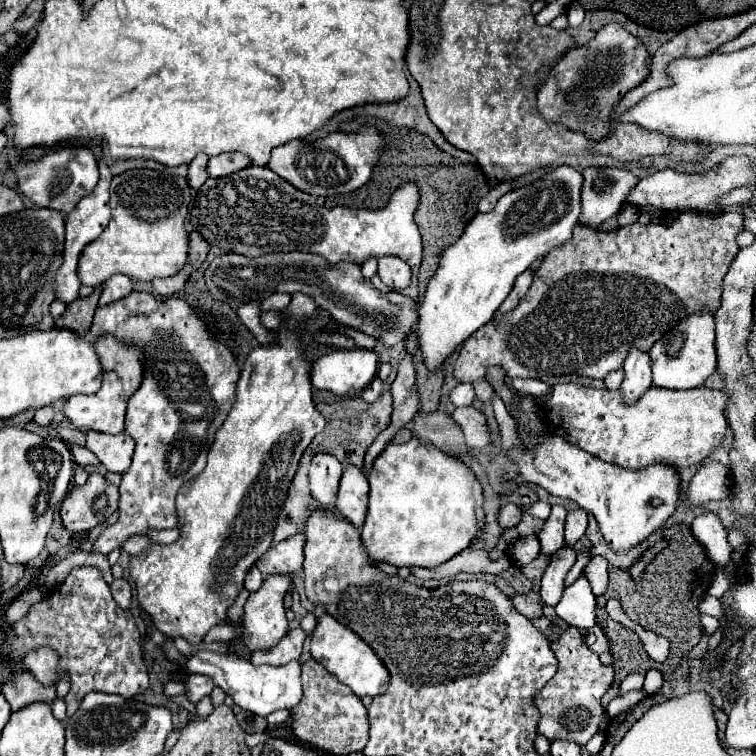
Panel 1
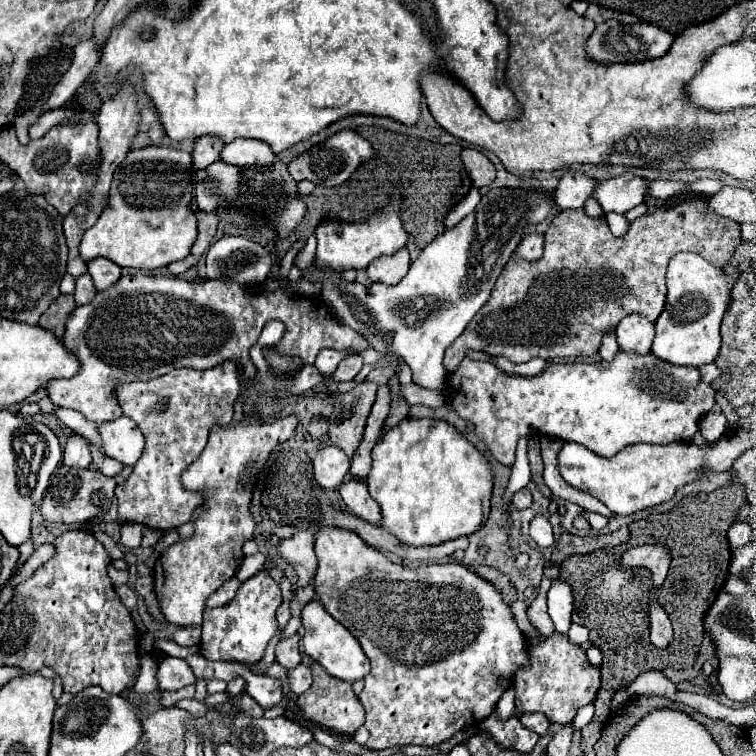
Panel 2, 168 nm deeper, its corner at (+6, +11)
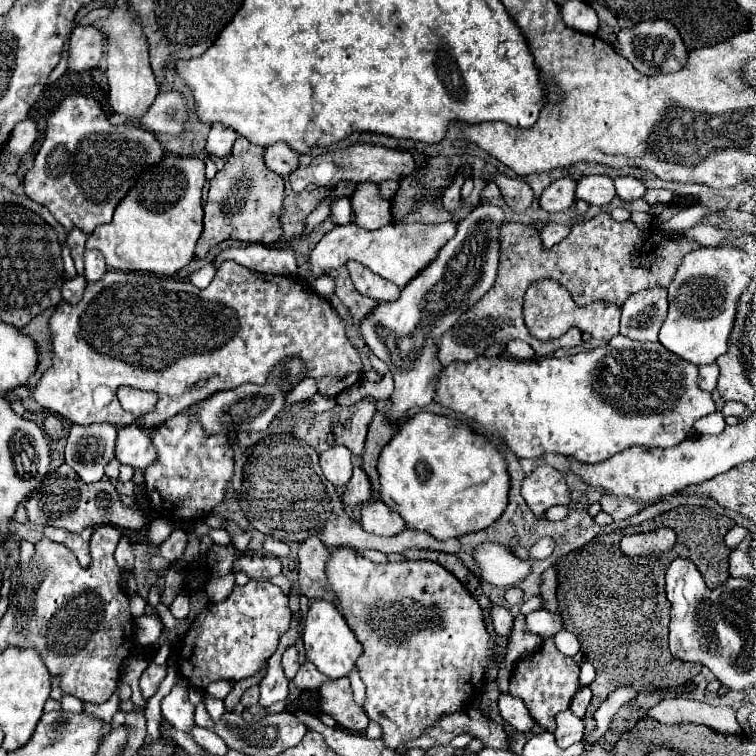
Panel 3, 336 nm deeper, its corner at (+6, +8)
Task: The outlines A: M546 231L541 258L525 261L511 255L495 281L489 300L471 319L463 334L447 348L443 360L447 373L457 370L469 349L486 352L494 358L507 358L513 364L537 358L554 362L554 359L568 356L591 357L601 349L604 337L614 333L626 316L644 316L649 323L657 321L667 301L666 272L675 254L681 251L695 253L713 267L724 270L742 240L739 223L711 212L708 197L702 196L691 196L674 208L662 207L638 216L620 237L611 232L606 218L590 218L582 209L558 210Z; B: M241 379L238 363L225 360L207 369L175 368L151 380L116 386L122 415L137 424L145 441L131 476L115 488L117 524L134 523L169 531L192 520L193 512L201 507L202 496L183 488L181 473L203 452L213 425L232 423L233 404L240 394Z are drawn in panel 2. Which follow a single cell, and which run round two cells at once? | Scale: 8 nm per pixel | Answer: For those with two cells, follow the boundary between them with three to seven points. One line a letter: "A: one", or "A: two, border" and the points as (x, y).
A: one
B: one

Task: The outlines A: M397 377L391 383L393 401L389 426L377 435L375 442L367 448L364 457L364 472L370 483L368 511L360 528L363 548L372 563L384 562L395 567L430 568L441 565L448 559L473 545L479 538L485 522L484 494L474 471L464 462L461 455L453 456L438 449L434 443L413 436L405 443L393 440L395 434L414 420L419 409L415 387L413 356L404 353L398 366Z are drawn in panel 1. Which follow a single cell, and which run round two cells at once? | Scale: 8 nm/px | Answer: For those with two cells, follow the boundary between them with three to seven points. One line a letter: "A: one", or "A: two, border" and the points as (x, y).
A: two, border (392, 439), (374, 459), (368, 474)

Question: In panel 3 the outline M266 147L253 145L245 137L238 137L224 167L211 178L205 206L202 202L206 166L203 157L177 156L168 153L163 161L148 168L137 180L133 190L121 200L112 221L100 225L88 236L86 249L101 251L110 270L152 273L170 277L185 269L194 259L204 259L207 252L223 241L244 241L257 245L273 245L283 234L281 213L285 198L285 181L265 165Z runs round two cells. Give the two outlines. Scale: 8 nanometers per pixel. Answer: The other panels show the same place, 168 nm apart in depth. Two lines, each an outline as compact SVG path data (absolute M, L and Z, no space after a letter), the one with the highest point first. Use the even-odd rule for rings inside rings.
M238 137L224 167L212 176L204 206L203 233L195 248L196 260L203 260L210 249L231 239L265 246L280 241L285 181L283 176L267 168L265 152L266 147L253 145L245 137Z
M168 153L163 161L148 168L137 180L133 190L121 200L112 221L100 225L88 236L86 249L101 251L110 270L152 273L170 277L185 269L195 259L195 248L204 228L203 183L206 166L203 157L177 156Z

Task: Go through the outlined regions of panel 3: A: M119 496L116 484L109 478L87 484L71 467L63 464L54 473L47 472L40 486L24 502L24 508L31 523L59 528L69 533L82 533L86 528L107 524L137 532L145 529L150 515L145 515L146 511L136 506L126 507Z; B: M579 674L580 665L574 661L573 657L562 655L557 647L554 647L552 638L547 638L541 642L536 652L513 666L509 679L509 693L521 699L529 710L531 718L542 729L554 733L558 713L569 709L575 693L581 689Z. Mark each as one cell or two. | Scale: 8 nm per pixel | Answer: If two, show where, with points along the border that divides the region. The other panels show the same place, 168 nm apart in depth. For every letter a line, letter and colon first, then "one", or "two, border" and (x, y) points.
A: one
B: one

